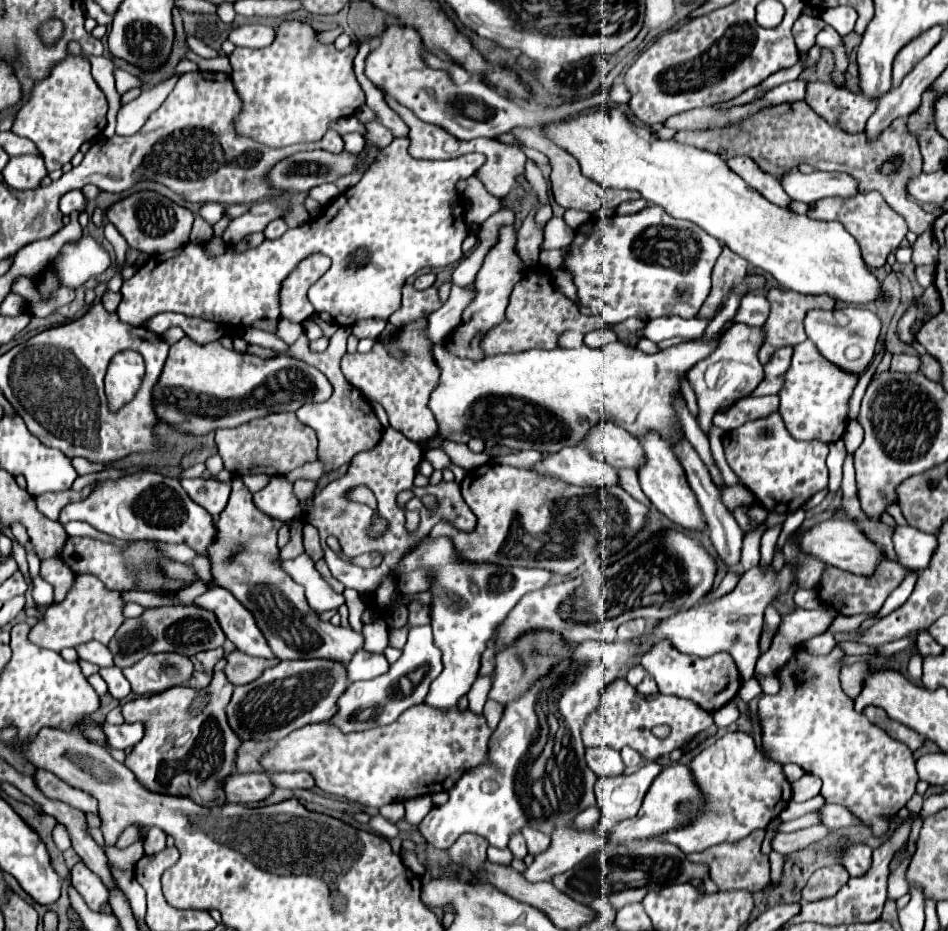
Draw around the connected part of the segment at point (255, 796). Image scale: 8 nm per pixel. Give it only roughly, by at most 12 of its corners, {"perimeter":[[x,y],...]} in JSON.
{"perimeter":[[265,774],[225,778],[225,802],[259,802],[273,790]]}

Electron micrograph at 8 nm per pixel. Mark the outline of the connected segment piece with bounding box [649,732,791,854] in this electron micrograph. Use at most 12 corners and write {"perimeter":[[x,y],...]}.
{"perimeter":[[745,732],[689,762],[701,822],[649,838],[685,854],[737,842],[791,786]]}

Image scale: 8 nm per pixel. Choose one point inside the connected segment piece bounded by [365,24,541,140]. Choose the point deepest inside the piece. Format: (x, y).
(471, 110)

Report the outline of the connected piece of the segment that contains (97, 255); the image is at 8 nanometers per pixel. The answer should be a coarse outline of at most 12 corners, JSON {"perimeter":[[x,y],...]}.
{"perimeter":[[91,236],[65,244],[51,264],[73,290],[105,272],[109,254]]}

